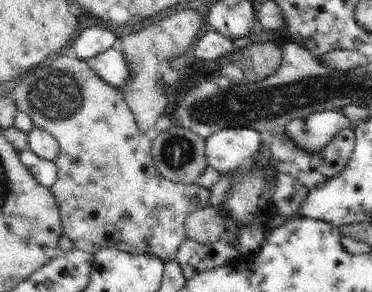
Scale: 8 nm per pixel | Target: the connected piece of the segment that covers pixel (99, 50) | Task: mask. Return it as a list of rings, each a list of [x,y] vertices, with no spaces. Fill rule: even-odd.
[[[90,26],[86,30],[80,30],[78,38],[72,38],[72,56],[78,60],[88,62],[90,58],[104,54],[110,48],[118,48],[118,38],[100,28],[100,26]]]

